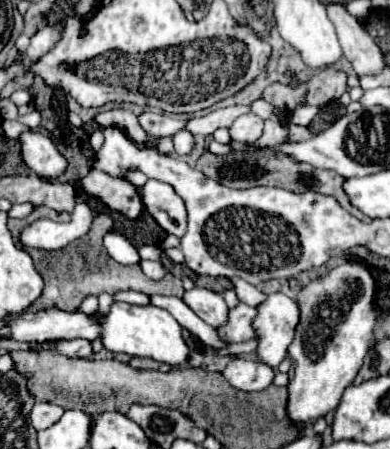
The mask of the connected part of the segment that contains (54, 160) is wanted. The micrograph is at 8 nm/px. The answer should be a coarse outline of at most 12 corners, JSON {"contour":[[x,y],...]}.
{"contour":[[38,133],[18,137],[24,163],[38,177],[58,177],[66,159]]}

